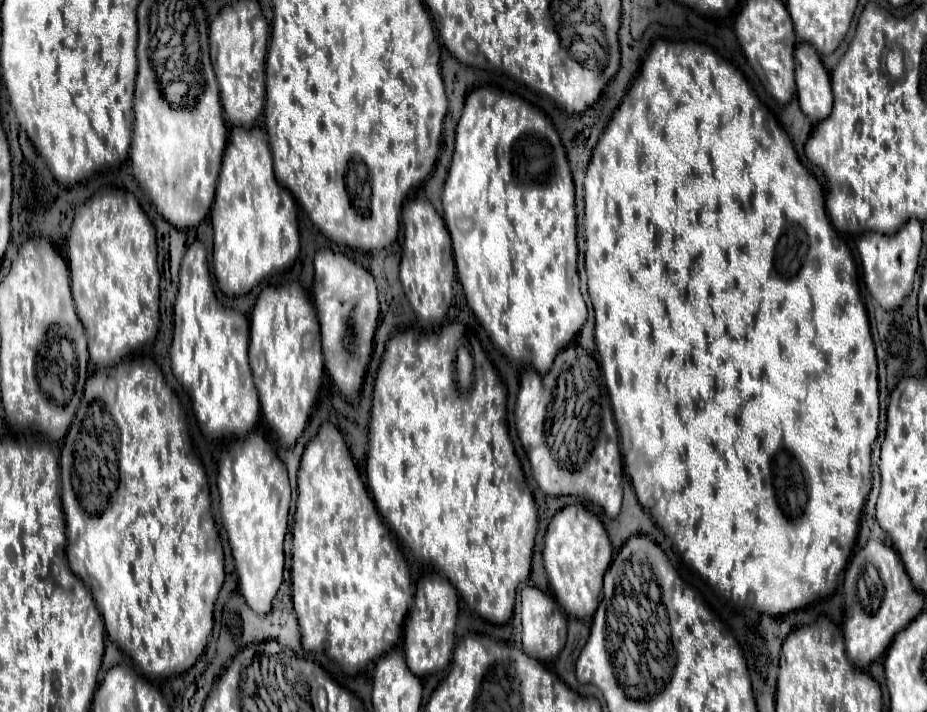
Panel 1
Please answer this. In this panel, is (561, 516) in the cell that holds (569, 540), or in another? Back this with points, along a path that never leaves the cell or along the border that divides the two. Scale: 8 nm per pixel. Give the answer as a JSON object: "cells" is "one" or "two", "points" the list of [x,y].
{"cells":"one","points":[[567,528]]}

